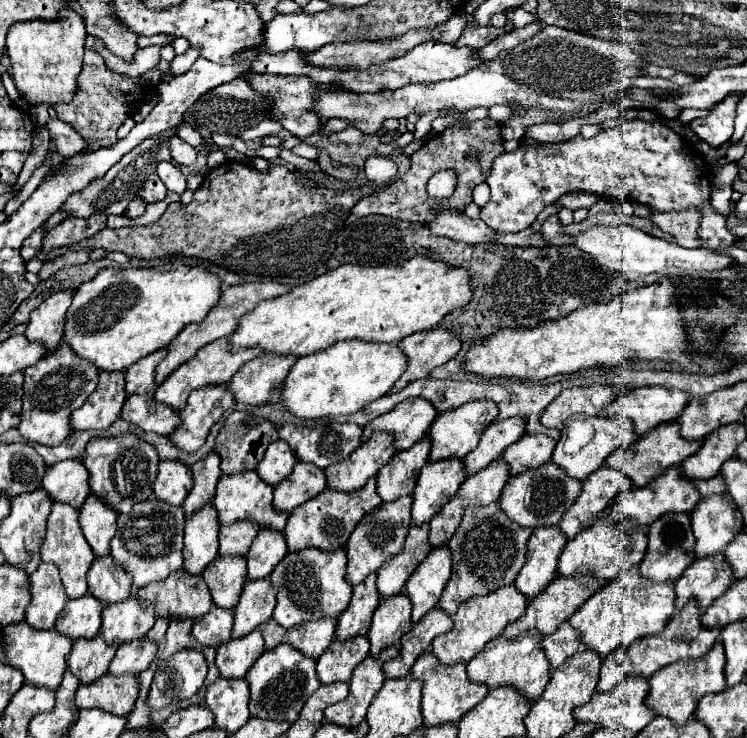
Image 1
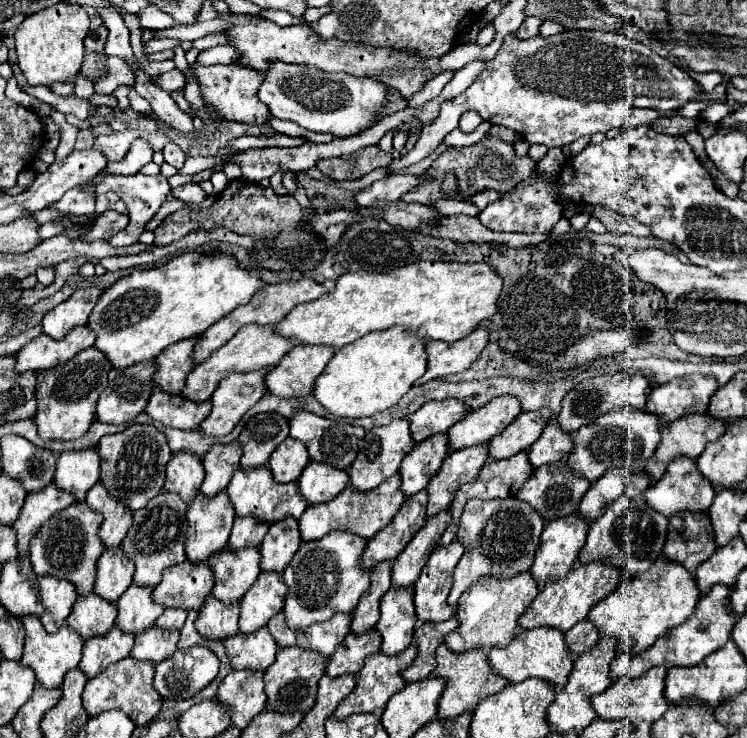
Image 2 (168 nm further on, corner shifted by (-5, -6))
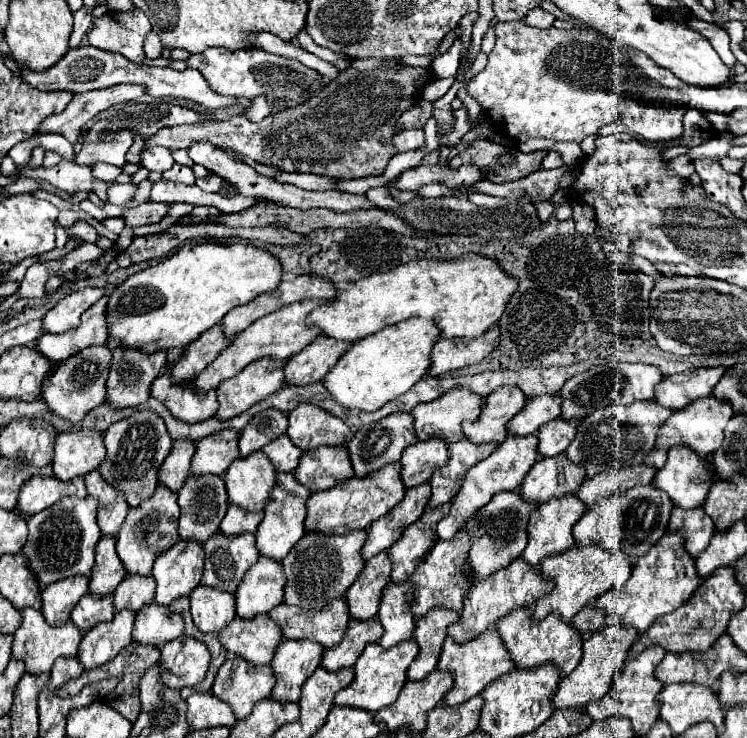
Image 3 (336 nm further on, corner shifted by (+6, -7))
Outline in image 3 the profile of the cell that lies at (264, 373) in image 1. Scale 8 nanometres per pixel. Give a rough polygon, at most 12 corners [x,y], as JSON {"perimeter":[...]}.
{"perimeter":[[319,335],[285,363],[285,385],[321,381],[351,343]]}

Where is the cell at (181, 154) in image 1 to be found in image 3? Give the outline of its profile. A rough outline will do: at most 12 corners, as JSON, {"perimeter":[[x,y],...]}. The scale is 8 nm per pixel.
{"perimeter":[[153,147],[141,155],[149,171],[171,169],[173,157],[165,147]]}

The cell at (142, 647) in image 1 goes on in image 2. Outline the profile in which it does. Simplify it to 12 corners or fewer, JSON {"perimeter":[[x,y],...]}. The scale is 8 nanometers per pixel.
{"perimeter":[[160,626],[136,636],[130,656],[158,664],[174,654],[178,630]]}

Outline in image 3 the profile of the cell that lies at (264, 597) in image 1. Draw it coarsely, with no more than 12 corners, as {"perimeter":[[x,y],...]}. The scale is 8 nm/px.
{"perimeter":[[261,559],[235,591],[241,619],[283,601],[281,563]]}

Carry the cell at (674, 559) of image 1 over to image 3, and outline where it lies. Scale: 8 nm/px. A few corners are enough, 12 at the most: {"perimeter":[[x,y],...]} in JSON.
{"perimeter":[[673,509],[667,531],[697,557],[715,535],[701,511]]}

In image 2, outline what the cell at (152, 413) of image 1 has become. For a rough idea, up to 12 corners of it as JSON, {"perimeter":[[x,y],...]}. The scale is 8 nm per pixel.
{"perimeter":[[152,392],[146,412],[170,428],[194,430],[206,402]]}

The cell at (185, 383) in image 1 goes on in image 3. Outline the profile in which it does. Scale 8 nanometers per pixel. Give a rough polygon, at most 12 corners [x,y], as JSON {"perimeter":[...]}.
{"perimeter":[[311,299],[273,311],[241,331],[195,379],[211,391],[245,365],[289,359],[317,331]]}

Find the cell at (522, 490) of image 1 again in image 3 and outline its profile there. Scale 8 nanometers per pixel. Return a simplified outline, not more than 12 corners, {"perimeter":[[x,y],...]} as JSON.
{"perimeter":[[539,459],[519,493],[529,503],[573,495],[585,469]]}

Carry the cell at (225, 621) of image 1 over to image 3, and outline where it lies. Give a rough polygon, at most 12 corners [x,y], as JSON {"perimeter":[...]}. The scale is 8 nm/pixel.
{"perimeter":[[199,585],[189,599],[193,623],[219,633],[235,617],[231,593]]}

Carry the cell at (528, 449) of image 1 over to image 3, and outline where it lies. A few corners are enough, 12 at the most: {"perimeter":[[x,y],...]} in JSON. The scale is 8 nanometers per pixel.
{"perimeter":[[553,419],[537,431],[539,457],[565,453],[575,421]]}

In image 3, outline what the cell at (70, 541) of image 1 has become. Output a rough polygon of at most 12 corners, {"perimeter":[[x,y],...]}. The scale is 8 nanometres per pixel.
{"perimeter":[[95,499],[27,517],[23,555],[41,587],[91,575]]}

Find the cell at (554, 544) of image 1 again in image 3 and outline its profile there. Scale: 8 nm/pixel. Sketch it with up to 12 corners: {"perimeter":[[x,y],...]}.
{"perimeter":[[569,495],[539,505],[529,519],[523,559],[573,547],[585,505]]}

